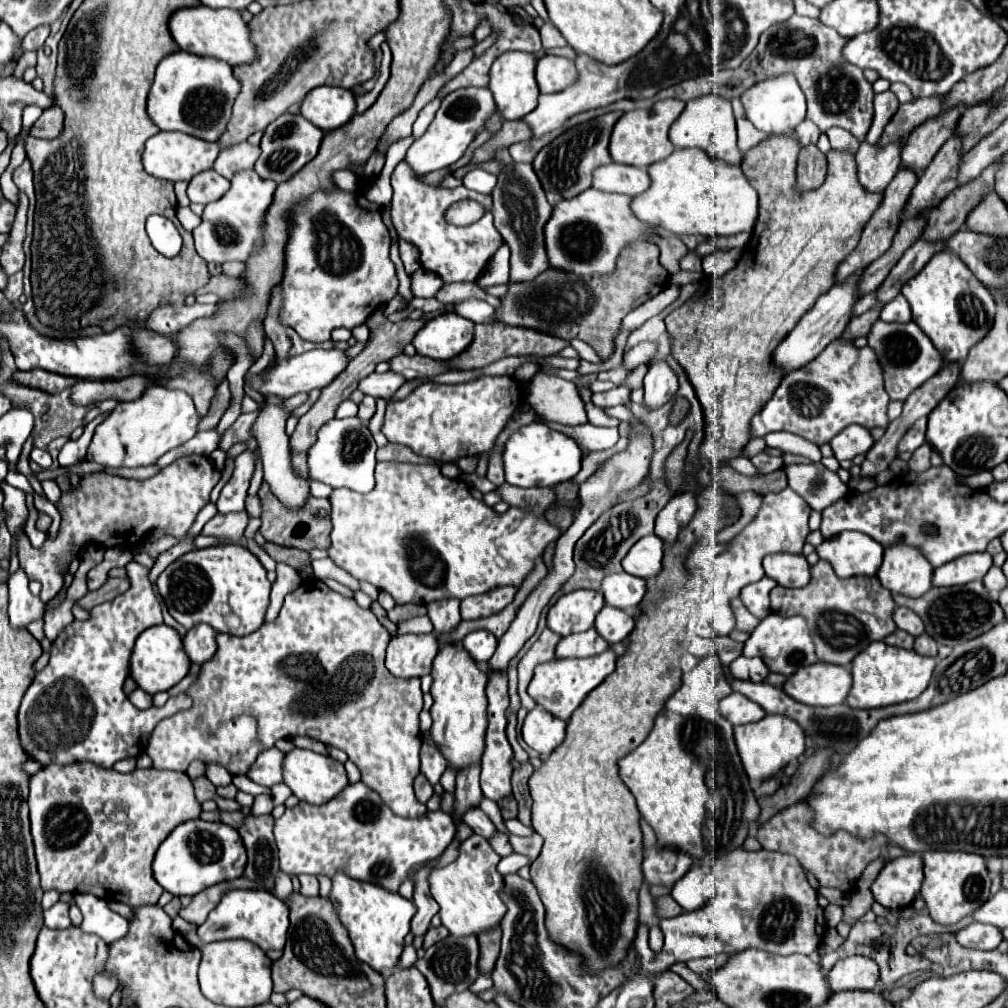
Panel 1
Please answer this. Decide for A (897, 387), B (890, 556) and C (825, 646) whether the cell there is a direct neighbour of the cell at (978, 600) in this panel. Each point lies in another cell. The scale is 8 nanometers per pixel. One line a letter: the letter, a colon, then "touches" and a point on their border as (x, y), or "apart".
A: apart
B: touches (911, 596)
C: touches (894, 600)

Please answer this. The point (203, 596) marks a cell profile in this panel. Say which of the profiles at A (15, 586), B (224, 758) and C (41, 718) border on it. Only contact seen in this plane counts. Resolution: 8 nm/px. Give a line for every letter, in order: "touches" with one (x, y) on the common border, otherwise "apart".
A: apart
B: touches (239, 635)
C: touches (158, 593)

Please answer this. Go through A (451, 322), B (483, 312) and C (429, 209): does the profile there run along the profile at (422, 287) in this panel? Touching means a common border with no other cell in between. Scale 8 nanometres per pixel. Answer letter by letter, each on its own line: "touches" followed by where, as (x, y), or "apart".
A: apart
B: apart
C: touches (433, 274)

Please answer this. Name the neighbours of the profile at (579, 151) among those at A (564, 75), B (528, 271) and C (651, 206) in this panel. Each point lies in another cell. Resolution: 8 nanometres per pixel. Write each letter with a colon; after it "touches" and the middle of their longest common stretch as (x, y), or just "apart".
A: apart
B: touches (537, 176)
C: apart

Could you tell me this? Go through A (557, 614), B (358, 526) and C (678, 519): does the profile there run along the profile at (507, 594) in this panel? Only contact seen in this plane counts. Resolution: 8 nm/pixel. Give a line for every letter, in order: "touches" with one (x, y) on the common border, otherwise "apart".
A: apart
B: touches (488, 590)
C: apart

